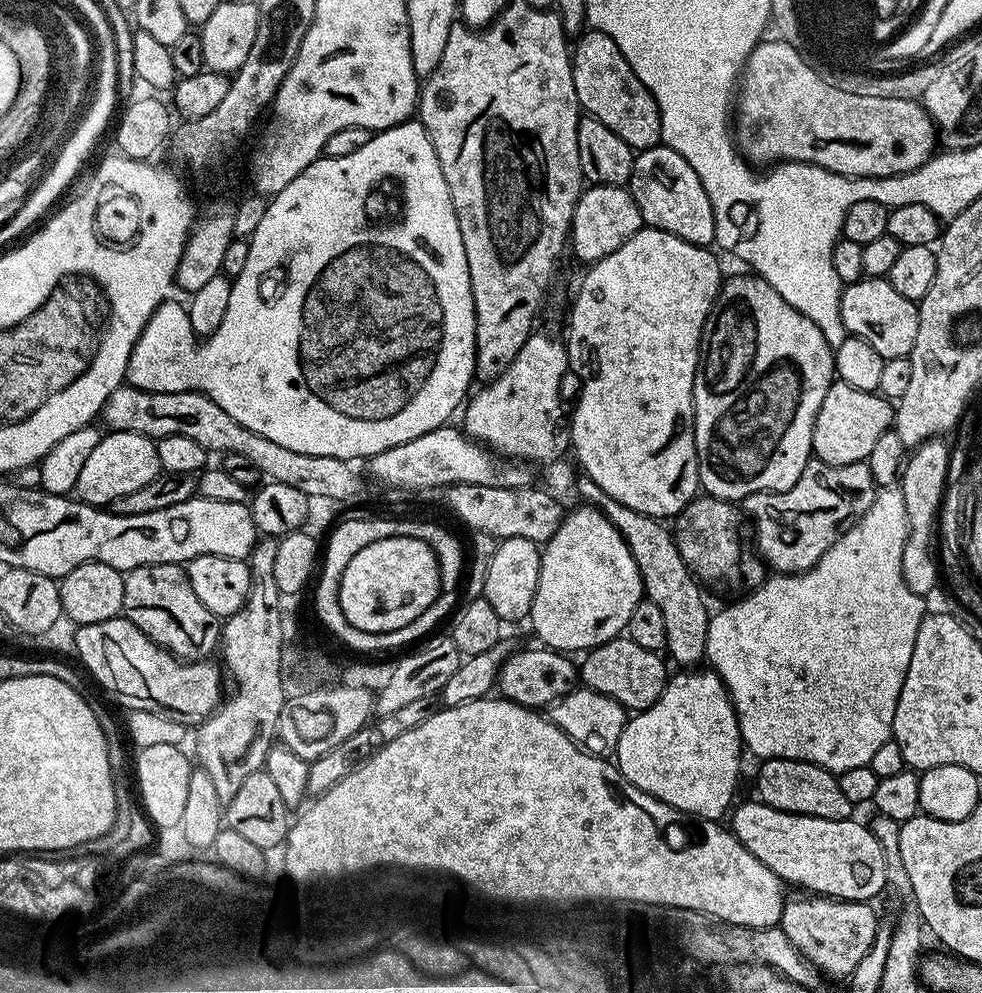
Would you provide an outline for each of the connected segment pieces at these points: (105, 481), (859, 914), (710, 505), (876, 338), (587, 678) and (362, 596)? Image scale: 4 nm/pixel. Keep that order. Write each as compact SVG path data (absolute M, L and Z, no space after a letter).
M109 431L101 435L97 448L83 464L82 474L78 474L75 495L85 504L108 506L113 500L122 498L122 494L134 494L134 490L142 490L146 482L158 475L161 475L158 450L152 437Z
M831 898L789 899L782 910L779 927L800 949L801 954L816 967L816 971L828 976L851 976L854 966L866 958L866 950L876 937L878 921L876 912L868 902L834 900Z
M707 494L697 495L696 499L691 500L674 517L674 523L671 525L678 554L682 554L693 576L701 581L709 580L714 586L724 586L724 572L732 566L736 558L736 540L746 538L746 534L738 534L738 530L745 528L746 517L733 501L719 500L717 496Z
M865 278L847 285L840 294L840 317L847 335L870 342L870 346L874 346L885 360L911 357L912 347L918 338L920 310L917 301L902 298L887 278Z
M621 634L610 642L583 653L578 664L578 676L583 687L598 694L606 694L617 700L626 710L638 713L654 706L662 690L668 687L670 669L664 665L663 659L665 657L660 652L646 650L646 646L638 646L638 642Z
M391 536L370 542L342 570L342 614L358 630L403 633L407 624L414 623L427 608L435 605L440 593L436 551L420 538Z

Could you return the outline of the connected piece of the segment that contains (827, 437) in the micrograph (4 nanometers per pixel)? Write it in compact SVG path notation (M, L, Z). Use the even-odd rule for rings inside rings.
M833 382L822 398L812 431L812 455L830 466L846 466L867 461L878 438L894 424L894 404L879 391L854 390L854 386Z

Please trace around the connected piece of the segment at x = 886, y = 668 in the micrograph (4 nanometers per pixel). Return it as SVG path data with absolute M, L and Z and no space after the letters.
M884 486L879 489L866 514L841 531L840 537L833 542L830 550L818 558L818 562L805 572L791 574L772 574L765 579L759 588L749 591L745 600L724 608L721 612L713 611L708 617L706 630L706 650L704 651L711 671L723 682L726 695L732 699L732 705L738 718L738 730L743 747L761 761L774 758L801 760L822 766L826 771L839 774L846 770L854 770L858 766L868 766L874 753L892 739L892 723L894 710L898 706L898 694L902 694L902 682L906 682L906 670L910 670L910 654L914 654L914 638L918 634L918 626L926 615L925 597L914 594L910 586L902 578L902 552L906 550L908 541L908 519L906 518L906 502L902 499L899 486Z

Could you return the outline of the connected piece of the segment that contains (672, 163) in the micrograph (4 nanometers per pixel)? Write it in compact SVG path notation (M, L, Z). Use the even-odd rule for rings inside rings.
M667 146L637 151L627 187L638 206L640 219L647 227L669 232L691 244L708 246L715 241L716 223L710 198L698 174L694 174L694 166L690 166L682 154Z

